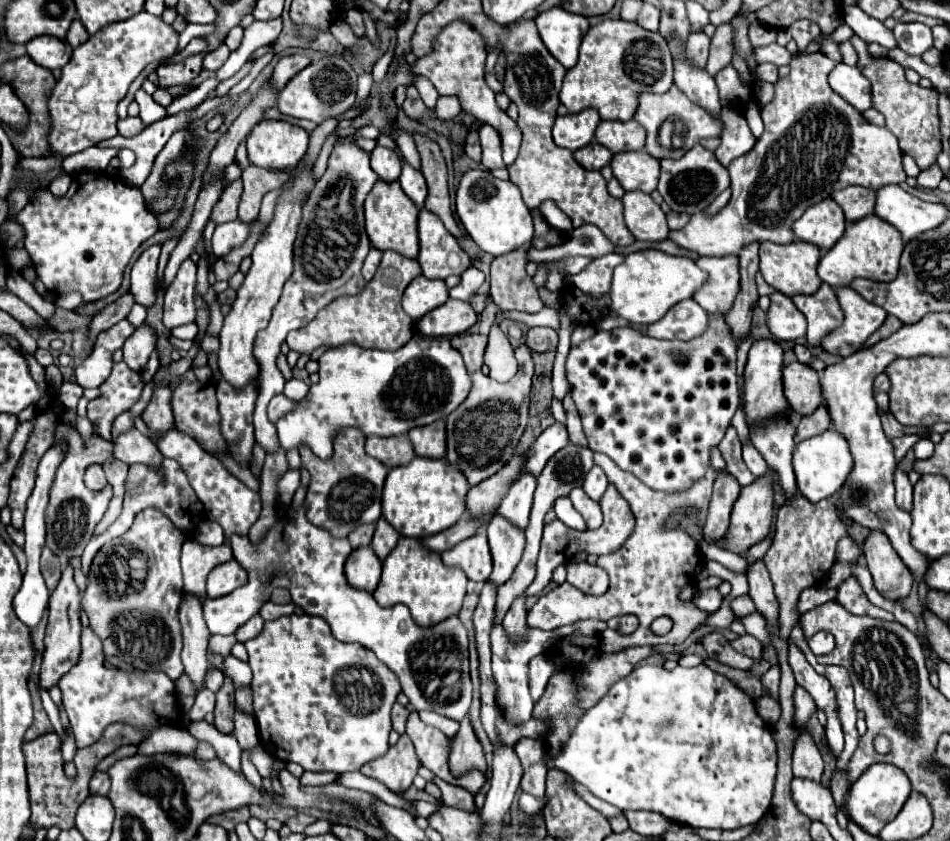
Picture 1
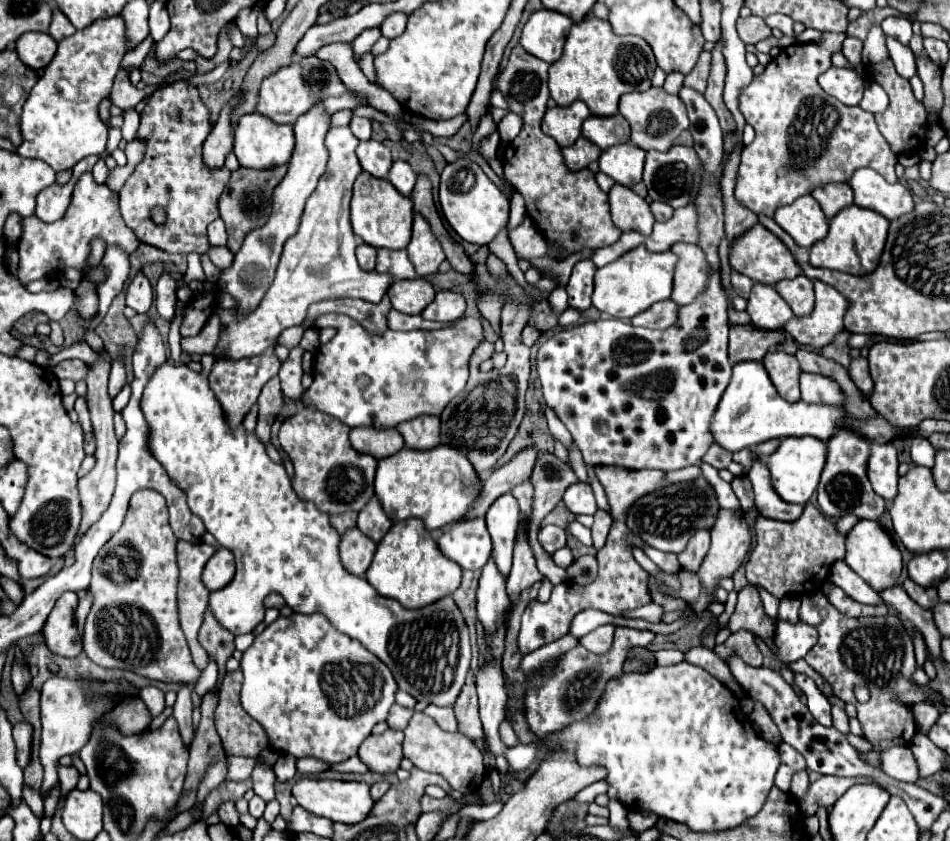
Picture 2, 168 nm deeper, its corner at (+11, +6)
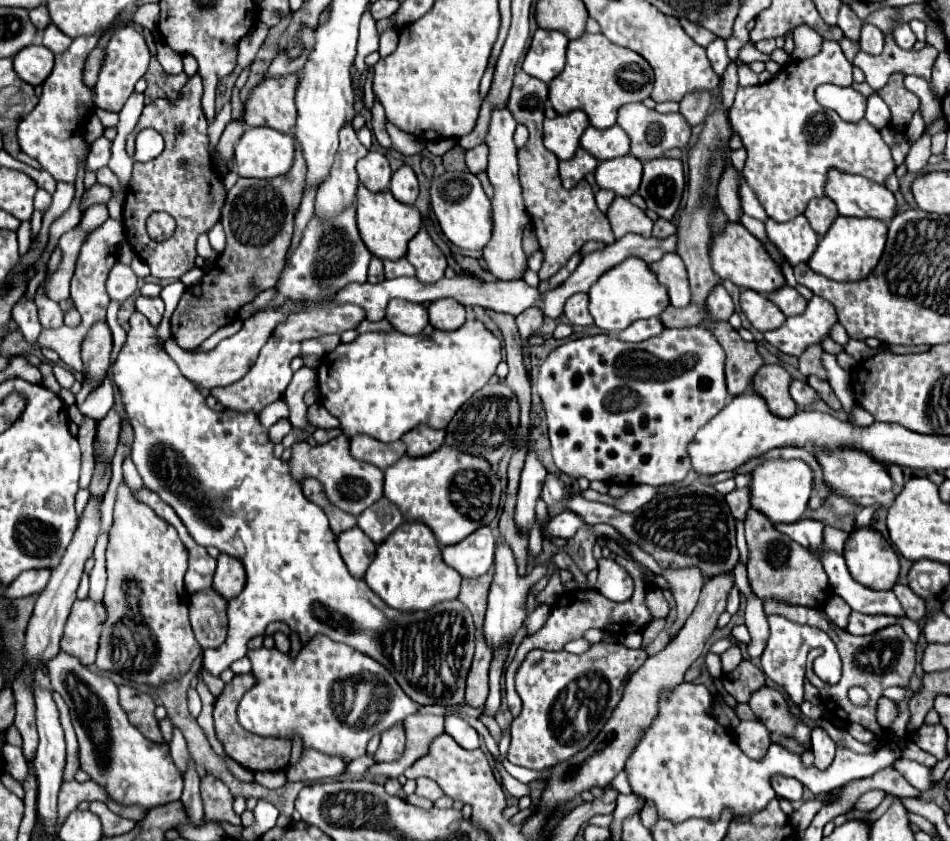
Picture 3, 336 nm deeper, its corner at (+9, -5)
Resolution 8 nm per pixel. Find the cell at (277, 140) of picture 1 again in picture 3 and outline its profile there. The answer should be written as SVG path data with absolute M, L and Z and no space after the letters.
M246 128L240 142L236 144L236 172L242 178L276 178L290 170L296 154L294 138L288 134L282 134L272 128Z

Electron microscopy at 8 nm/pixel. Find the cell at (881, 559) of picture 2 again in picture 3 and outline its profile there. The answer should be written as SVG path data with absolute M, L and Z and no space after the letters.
M870 526L856 528L850 532L850 538L846 540L846 546L844 546L844 560L852 578L870 590L892 590L900 574L898 554L886 542L886 538L880 532L872 530Z

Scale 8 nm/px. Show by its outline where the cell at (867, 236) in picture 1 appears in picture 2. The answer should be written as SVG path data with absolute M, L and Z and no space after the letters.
M848 205L838 211L828 221L828 235L822 241L816 241L810 249L810 263L814 267L826 267L850 275L866 275L876 269L884 241L888 235L888 219L880 217L880 213L870 209L860 209L856 205Z

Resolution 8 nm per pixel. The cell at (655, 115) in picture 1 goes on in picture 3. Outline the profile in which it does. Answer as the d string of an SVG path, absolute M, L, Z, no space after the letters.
M642 102L622 106L618 110L618 126L622 126L632 140L630 154L640 158L642 162L662 158L664 152L670 148L684 148L692 136L692 126L686 124L686 118L682 114L660 114L656 110L646 108Z

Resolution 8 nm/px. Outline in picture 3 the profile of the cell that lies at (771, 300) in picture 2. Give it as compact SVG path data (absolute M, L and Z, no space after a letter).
M742 290L740 306L742 306L744 314L748 316L750 324L762 334L768 330L776 330L776 328L780 328L782 322L786 322L786 316L782 314L782 310L776 304L770 304L770 300L766 296L762 296L754 290Z

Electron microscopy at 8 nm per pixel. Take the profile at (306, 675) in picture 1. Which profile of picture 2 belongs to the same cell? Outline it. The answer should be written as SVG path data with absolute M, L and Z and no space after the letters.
M320 613L278 617L244 651L240 667L244 671L240 693L244 711L266 729L274 751L298 759L316 757L328 763L340 763L354 757L372 727L388 719L388 711L394 705L394 695L398 691L390 669L360 641L336 631Z

